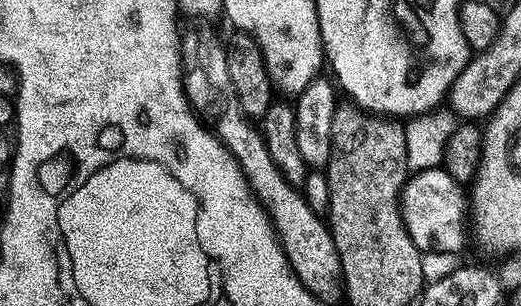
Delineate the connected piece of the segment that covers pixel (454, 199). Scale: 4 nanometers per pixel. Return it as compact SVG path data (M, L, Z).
M443 167L421 171L409 177L402 193L404 225L422 254L460 252L470 236L470 200L465 189Z

